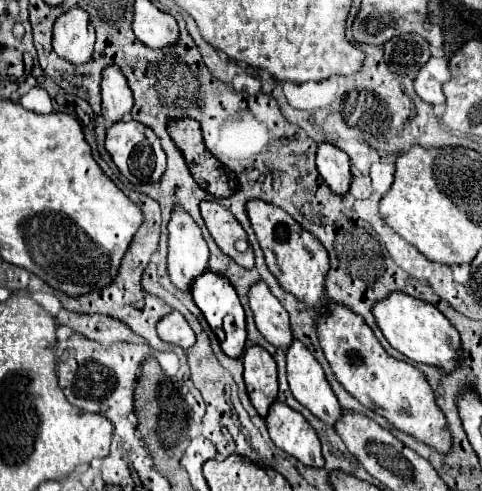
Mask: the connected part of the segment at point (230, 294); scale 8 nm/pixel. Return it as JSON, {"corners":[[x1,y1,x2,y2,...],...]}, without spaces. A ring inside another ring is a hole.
{"corners":[[204,271,202,275,198,275,192,285,190,285,190,293,192,293,192,299,196,303,196,307,202,311,202,315,206,317,208,325,212,327,212,331,216,333,220,345,222,345,222,351,228,355,228,357,242,357,242,351,244,351,244,345,246,345,246,321,244,321,244,309,238,301,238,295,236,291,232,289,232,283,228,281,228,277,220,275,220,273,214,273,214,271]]}

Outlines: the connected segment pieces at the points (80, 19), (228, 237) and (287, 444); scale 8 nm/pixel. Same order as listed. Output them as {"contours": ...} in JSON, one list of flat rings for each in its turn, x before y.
{"contours":[[[72,7,56,19,52,47,60,57,72,63,84,63,92,57,94,27,84,9]],[[202,201,200,203,200,211,202,211,202,217,206,221,206,227,210,231,210,235,214,237,216,245,228,255,232,257,238,265,242,267,252,267,254,265,254,253,252,253,252,247,248,245,246,251,238,251,234,247,234,243,238,239,246,239,246,233,242,229,242,225,236,221,236,217,226,209,222,207,220,203,216,201]],[[274,401,266,415,266,427,274,445,288,455,296,457,304,465,322,467,324,459,320,453,320,439,310,423,286,403]]]}

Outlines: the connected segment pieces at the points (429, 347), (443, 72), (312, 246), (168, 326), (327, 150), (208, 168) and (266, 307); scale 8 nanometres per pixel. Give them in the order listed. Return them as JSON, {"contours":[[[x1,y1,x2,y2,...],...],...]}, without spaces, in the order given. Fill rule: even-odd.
{"contours":[[[392,293,384,301,378,301,374,305,374,317,388,343,396,351,406,355,410,361,438,367,442,373,452,373,454,369,460,367,464,359,460,335,434,305,404,293]],[[430,57,430,61,418,71,414,79,414,89,418,97,430,105,444,103,444,83,450,79,448,71,448,61,444,57]],[[248,199,246,213,264,251,266,265,274,273,282,289,308,303,308,307,324,311,324,303,328,303,328,295,324,291,324,277,328,273,328,253,320,245,320,241,312,237,312,233,300,229,300,225,296,225,296,221,292,221,292,217,284,213,284,209,270,205,262,199]],[[172,311,170,315,166,315,160,323,158,323,158,337,166,343,172,343,172,345,178,345,182,349,188,349,194,345,196,337,194,337,194,331,190,329,190,325,186,323,186,319,178,313,178,311]],[[318,145,316,153,316,167,322,181,340,197,344,197,350,189,352,173,350,173,350,159,336,149,334,145]],[[172,119,168,121,168,135,182,151,186,165,194,181,216,197,228,197,238,189,238,181,230,169,226,169,204,145,200,123,196,119]],[[260,279,248,291,248,305,254,313,258,331,276,347,286,349,292,343,292,331,288,325,288,313,280,301,272,295,268,285]]]}

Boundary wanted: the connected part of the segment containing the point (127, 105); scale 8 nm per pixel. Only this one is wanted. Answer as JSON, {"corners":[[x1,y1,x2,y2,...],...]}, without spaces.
{"corners":[[108,65,102,71,102,117,110,123,122,121,132,111,134,99,124,73,118,65]]}

